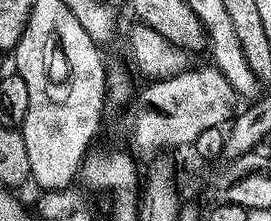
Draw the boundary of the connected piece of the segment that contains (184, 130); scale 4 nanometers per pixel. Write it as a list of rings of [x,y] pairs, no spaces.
[[[209,63],[198,69],[190,67],[174,77],[150,80],[146,85],[149,86],[138,97],[136,94],[123,109],[128,148],[138,158],[149,159],[167,151],[163,149],[177,149],[180,145],[192,146],[200,133],[208,128],[224,126],[239,109],[235,87],[227,81],[223,71]]]

